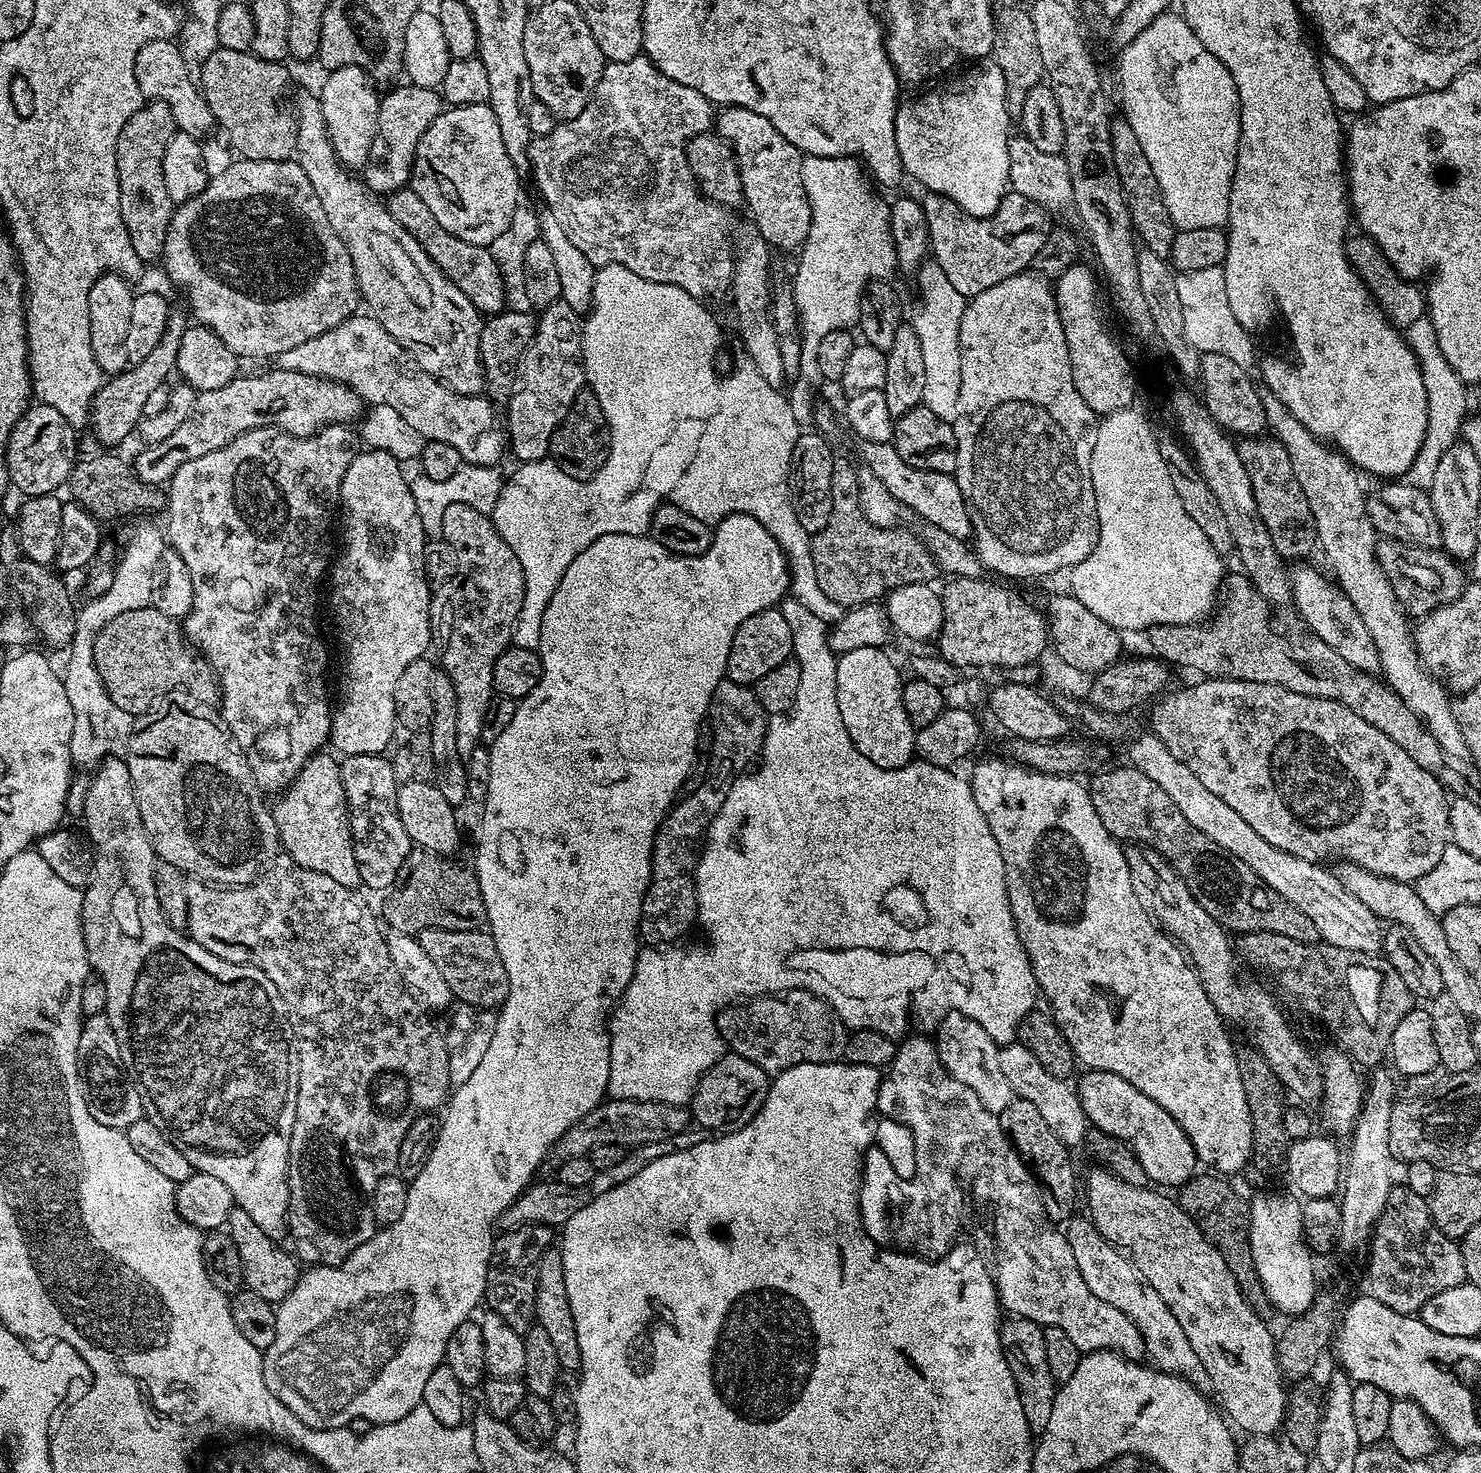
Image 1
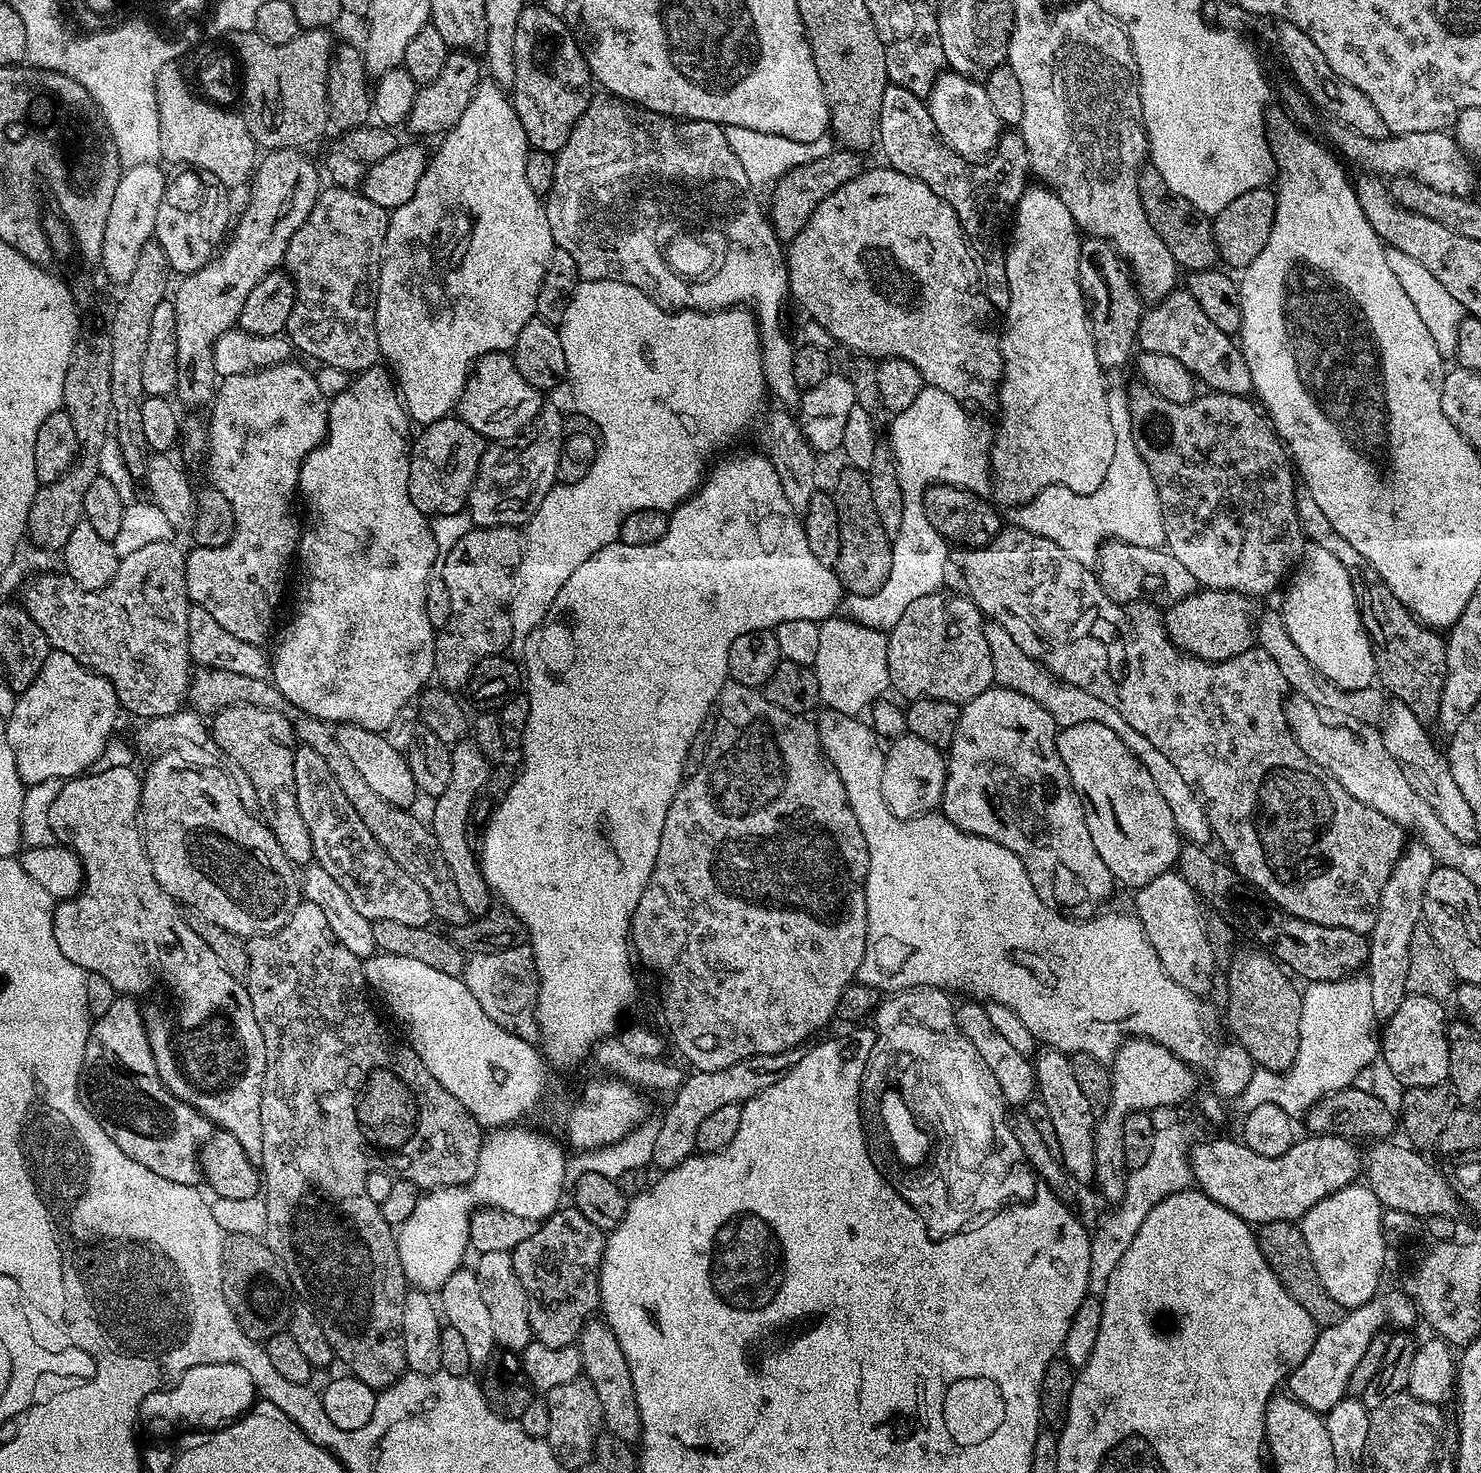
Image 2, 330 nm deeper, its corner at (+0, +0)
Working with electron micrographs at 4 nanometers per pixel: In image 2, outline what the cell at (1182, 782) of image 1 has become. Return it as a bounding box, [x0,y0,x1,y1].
[984,622,1213,846]

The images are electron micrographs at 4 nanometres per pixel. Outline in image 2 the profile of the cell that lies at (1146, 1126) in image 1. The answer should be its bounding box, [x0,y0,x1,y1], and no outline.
[1190,1134,1362,1226]

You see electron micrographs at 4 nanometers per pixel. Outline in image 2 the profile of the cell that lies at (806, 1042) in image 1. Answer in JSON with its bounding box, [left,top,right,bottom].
[630,682,868,1072]

